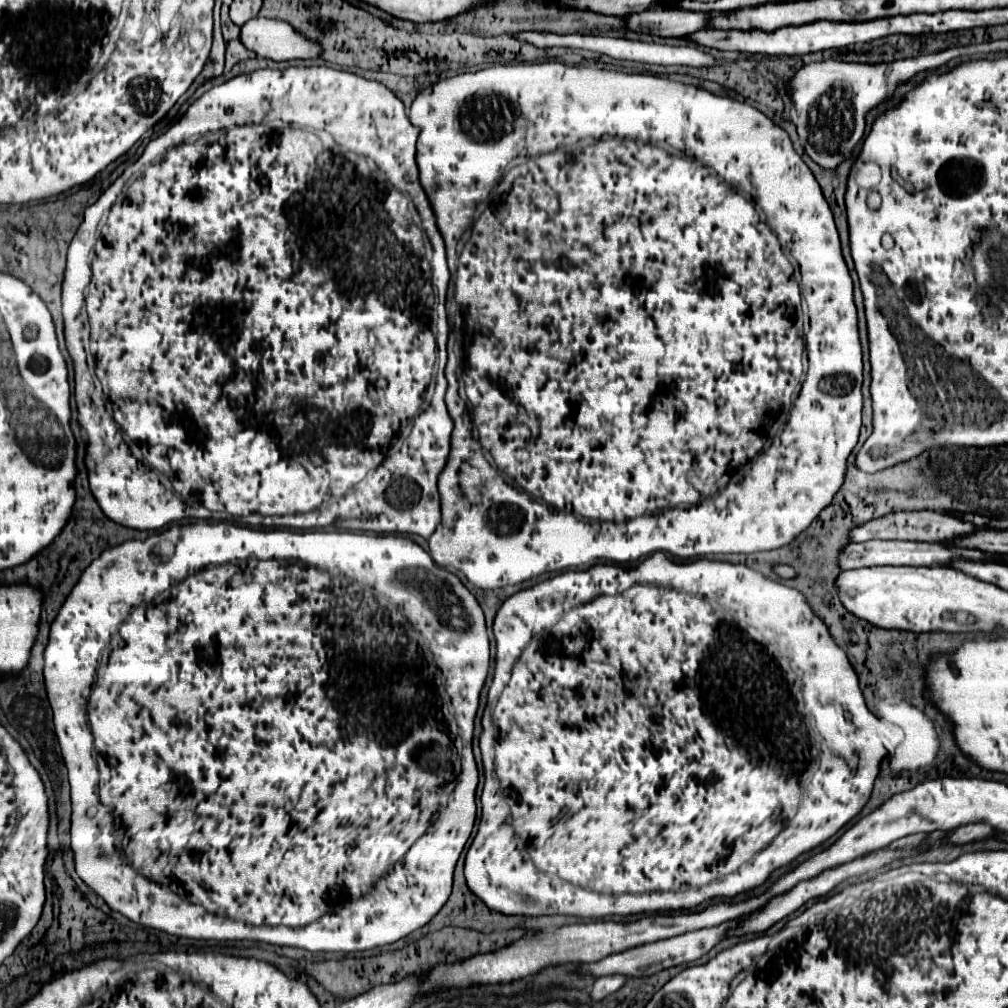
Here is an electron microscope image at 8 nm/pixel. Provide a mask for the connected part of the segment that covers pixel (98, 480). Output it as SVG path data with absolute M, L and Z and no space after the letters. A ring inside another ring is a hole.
M288 67L284 71L278 71L278 69L258 69L254 73L244 73L244 75L238 75L238 77L230 79L230 81L226 81L222 85L216 85L210 91L206 91L200 99L196 99L188 107L188 111L182 115L182 119L178 123L174 123L164 135L152 139L146 145L142 157L136 163L132 163L100 195L100 199L94 205L90 205L86 209L84 223L78 227L67 251L64 281L62 282L62 315L66 347L68 347L68 353L70 353L72 363L74 363L74 381L76 381L74 395L76 395L76 407L78 407L78 423L80 423L82 431L86 433L86 457L84 457L84 463L86 463L86 469L88 469L88 483L90 483L92 495L96 497L100 509L104 509L104 515L108 519L116 521L118 525L140 529L140 531L144 531L144 529L156 531L156 529L162 529L164 525L168 525L172 521L194 517L194 519L210 519L210 521L260 523L260 525L266 525L266 527L288 527L288 529L322 529L322 527L328 527L328 525L336 525L336 527L346 529L346 531L412 533L412 535L420 535L424 539L428 539L434 533L436 525L440 523L440 499L438 499L436 479L438 479L440 471L444 469L444 465L448 461L450 433L452 433L452 419L448 415L444 399L448 386L444 372L448 357L447 341L450 331L445 302L450 273L448 273L444 241L442 241L442 235L440 235L440 231L436 227L434 211L432 211L430 201L428 201L428 197L426 197L426 193L424 193L424 189L422 189L422 185L418 181L418 167L416 167L416 161L414 161L416 139L418 139L418 129L408 121L402 101L396 99L396 95L390 89L386 89L384 85L380 85L376 81L368 81L368 79L358 77L354 73L336 71L336 69L330 69L330 67ZM316 131L330 133L334 141L322 141L316 135ZM346 163L348 165L348 181L358 181L362 185L362 197L354 197L354 191L348 193L348 185L344 185L342 177L338 175L338 173L346 173L346 167L344 167ZM388 181L396 189L406 191L412 197L412 201L416 205L416 211L422 217L422 227L424 227L424 231L426 231L426 235L430 239L432 251L434 251L434 255L432 255L432 271L430 271L430 263L426 259L424 233L422 233L420 225L412 219L412 215L408 211L408 199L400 191L396 191ZM379 183L380 209L376 209L376 205L372 205L372 187L377 187ZM106 211L110 211L108 219L106 219L106 225L102 229L98 229L98 223L100 223L100 219L102 219L102 215ZM434 301L436 301L436 316L435 321L432 322L430 313L432 313ZM89 343L90 353L92 353L92 359L94 359L92 367L88 367L88 357L86 349L84 349L84 344Z

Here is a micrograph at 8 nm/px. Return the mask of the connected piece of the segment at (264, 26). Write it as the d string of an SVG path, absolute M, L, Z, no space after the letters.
M254 17L240 33L246 49L272 61L292 61L292 59L314 59L320 57L320 45L308 41L304 33L296 33L292 25L276 19Z

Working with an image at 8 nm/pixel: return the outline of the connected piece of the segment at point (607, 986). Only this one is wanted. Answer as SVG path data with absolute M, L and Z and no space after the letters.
M608 975L596 979L590 989L592 1001L602 1001L606 996L616 992L625 983L625 979L623 975Z

